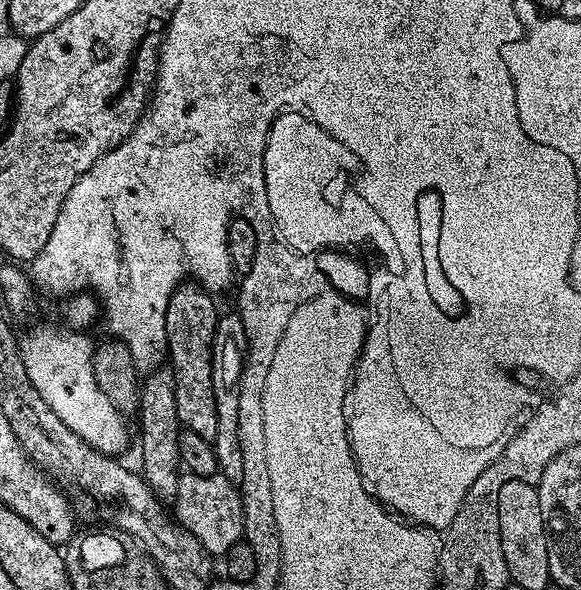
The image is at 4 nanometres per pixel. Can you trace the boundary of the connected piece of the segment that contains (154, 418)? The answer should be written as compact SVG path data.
M161 364L148 371L144 382L142 379L141 396L139 398L139 414L141 416L141 467L142 475L147 481L150 489L150 493L160 501L169 502L176 496L176 488L179 485L179 434L181 431L181 425L179 422L179 415L177 414L176 404L176 390L175 379L173 378L170 365Z

